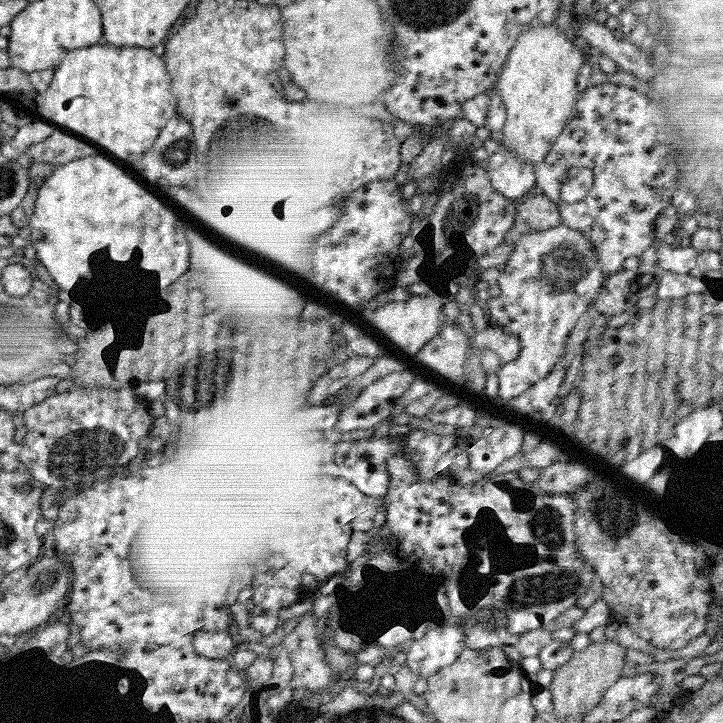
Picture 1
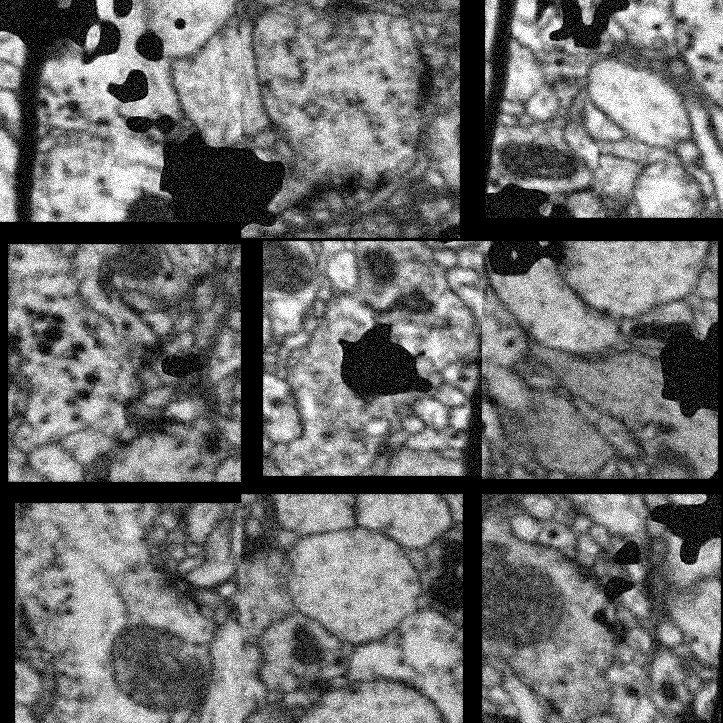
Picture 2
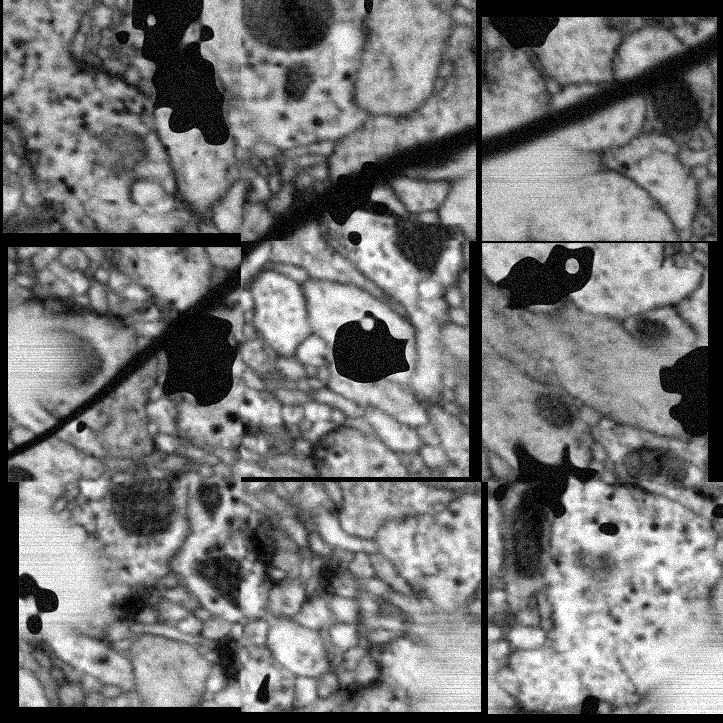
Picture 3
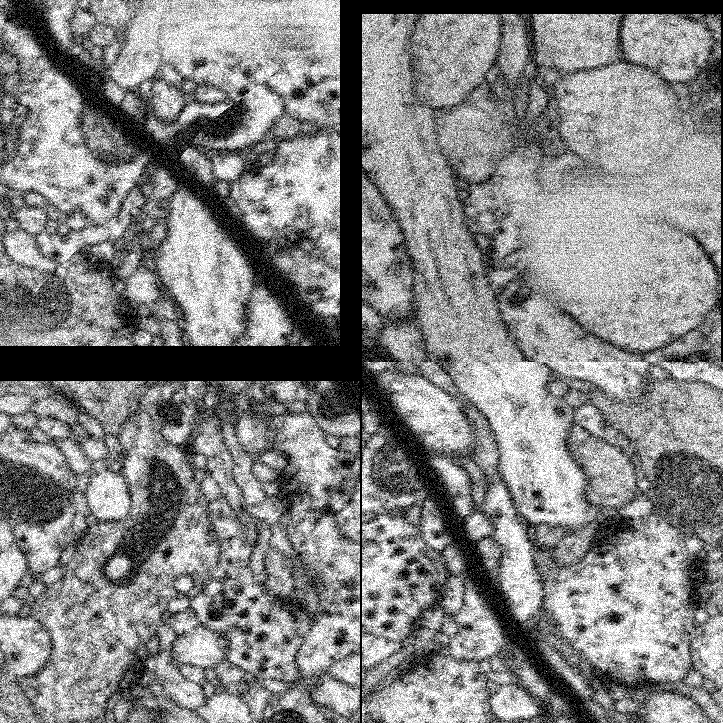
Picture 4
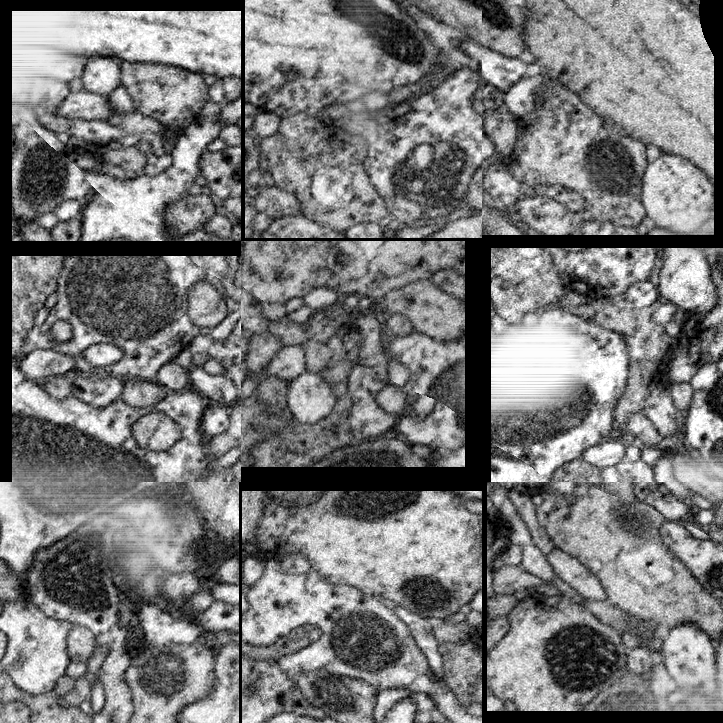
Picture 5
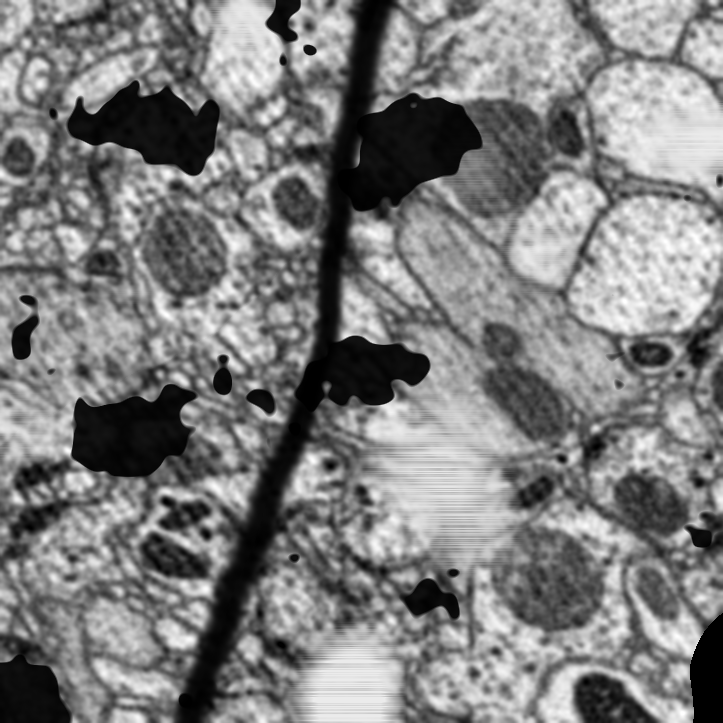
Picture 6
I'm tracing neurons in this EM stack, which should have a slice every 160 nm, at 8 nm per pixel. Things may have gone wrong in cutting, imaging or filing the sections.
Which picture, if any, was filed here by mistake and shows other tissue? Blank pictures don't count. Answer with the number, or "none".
5

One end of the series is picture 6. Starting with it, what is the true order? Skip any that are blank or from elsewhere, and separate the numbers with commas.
6, 1, 3, 2, 4

